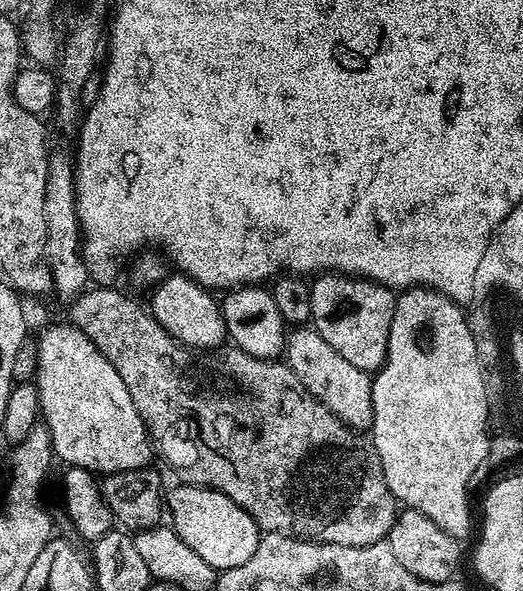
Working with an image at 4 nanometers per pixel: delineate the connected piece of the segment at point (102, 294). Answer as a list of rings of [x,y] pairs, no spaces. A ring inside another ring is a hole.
[[[90,286],[80,295],[73,297],[69,301],[69,323],[79,328],[98,347],[100,354],[104,354],[104,358],[108,358],[108,362],[116,366],[116,374],[120,374],[124,386],[128,386],[128,394],[132,394],[132,402],[140,414],[146,433],[150,435],[150,442],[155,453],[166,459],[167,466],[179,476],[177,479],[181,483],[194,484],[197,488],[215,488],[220,494],[232,498],[232,502],[239,504],[257,522],[263,533],[279,532],[285,536],[294,536],[298,540],[316,540],[324,544],[339,544],[340,546],[368,546],[389,537],[398,517],[400,505],[394,499],[392,490],[388,490],[388,482],[384,478],[373,447],[367,441],[365,444],[358,437],[361,435],[356,434],[355,429],[346,427],[319,400],[310,396],[308,390],[300,382],[300,378],[296,378],[296,374],[290,369],[289,364],[278,360],[252,358],[252,354],[244,354],[244,350],[233,346],[223,346],[217,350],[188,348],[176,338],[172,338],[172,334],[168,334],[168,330],[164,330],[160,322],[156,322],[156,318],[151,316],[143,305],[141,308],[136,301],[122,292],[117,292],[116,289],[117,287],[114,286]]]

